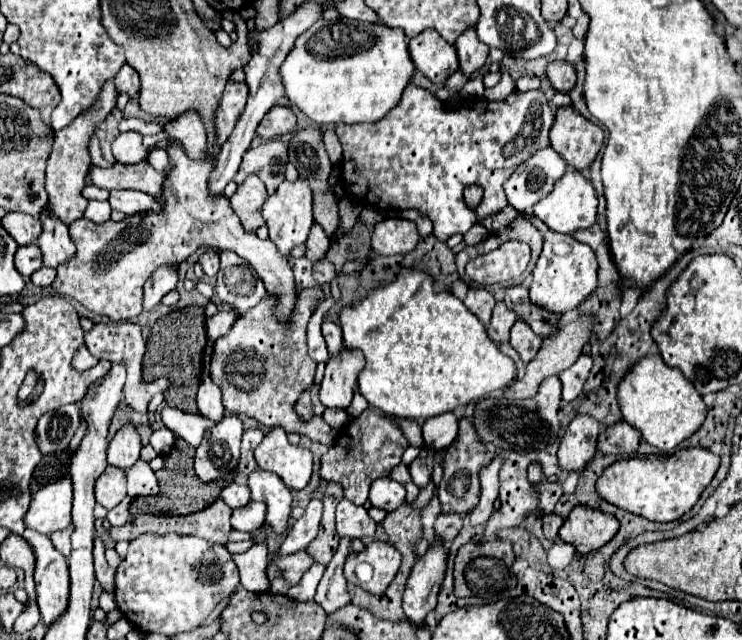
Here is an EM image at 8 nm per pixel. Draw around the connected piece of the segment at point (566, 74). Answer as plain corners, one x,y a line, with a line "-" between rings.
555,61
547,67
547,77
555,91
569,93
575,87
575,67
567,61

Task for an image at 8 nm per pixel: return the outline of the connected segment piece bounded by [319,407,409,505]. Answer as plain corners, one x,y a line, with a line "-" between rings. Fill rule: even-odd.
369,407
339,431
337,443
321,457
319,475
327,483
339,483
343,487
345,499
353,501
355,505
363,505
369,497
371,483
379,477
389,477
391,471
401,463
401,455
407,447
409,445
401,429
389,417

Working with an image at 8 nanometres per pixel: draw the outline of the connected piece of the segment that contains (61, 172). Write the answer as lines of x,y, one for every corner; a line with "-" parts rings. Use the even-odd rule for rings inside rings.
115,79
105,81
99,99
93,107
89,107
87,111
83,111
73,123
69,123
65,129
55,133
55,143
53,143
53,151
49,155
47,161
47,183
45,189
49,193
49,201
47,201
47,211
51,215
55,215
61,223
69,225
75,219
83,217
85,207
87,207
87,199
81,195
81,189
85,187
85,177
89,173
91,167
91,157
89,157
89,141
91,135
95,133
95,129
111,115
111,111
117,107
117,97
119,97
119,89
115,85

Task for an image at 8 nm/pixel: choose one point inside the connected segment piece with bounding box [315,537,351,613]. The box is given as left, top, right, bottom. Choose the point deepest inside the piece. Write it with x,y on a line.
332,594

